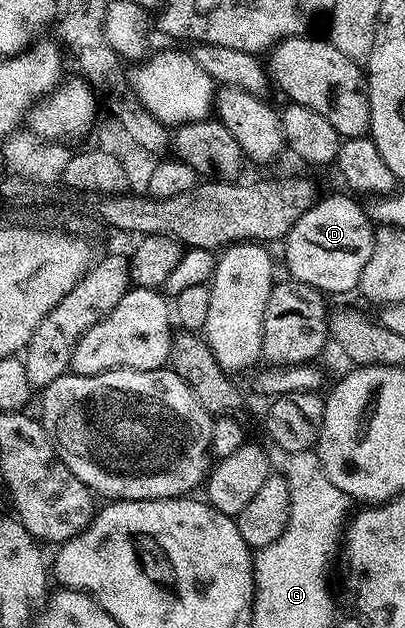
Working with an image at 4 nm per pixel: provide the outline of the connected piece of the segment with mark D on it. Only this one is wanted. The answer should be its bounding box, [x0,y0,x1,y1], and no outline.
[282,194,375,296]

